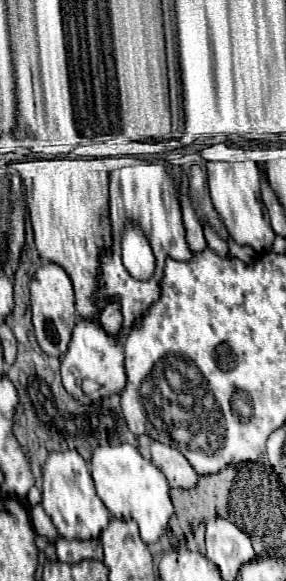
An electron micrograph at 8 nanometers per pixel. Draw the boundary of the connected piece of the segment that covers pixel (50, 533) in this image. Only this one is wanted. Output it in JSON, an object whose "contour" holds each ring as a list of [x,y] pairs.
{"contour":[[[35,505],[35,507],[31,509],[31,523],[33,523],[35,533],[41,535],[41,537],[47,537],[47,539],[51,539],[51,541],[55,541],[59,535],[57,535],[55,525],[53,525],[49,519],[51,519],[51,517],[43,511],[41,505]]]}

